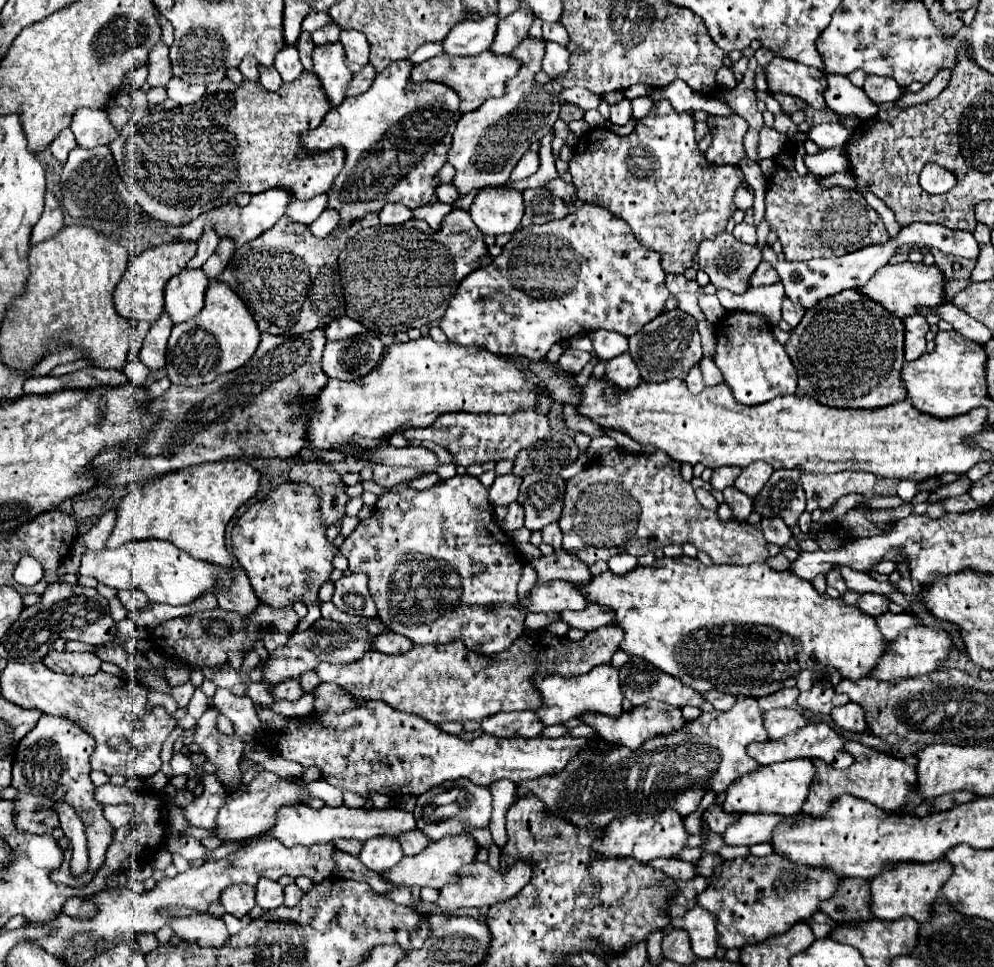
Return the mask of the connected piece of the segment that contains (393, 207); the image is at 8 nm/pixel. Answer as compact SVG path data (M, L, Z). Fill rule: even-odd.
M386 204L380 210L380 224L384 224L384 226L388 226L388 224L404 224L410 218L414 218L414 214L404 204Z

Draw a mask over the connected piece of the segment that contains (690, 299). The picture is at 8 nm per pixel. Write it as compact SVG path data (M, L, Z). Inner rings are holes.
M684 292L684 294L676 296L676 300L678 300L678 308L682 308L682 310L688 312L690 316L694 316L696 320L704 320L704 314L702 314L702 310L700 310L698 304L696 304L696 300L698 300L698 294L696 294L696 292L694 292L694 294Z

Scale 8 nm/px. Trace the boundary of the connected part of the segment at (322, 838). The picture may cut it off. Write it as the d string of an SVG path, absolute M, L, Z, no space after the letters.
M296 804L290 808L282 808L282 812L278 812L278 820L274 824L274 828L270 828L270 834L280 840L286 846L310 846L310 844L322 844L322 842L330 842L334 838L354 838L354 840L368 840L372 836L400 836L402 832L414 830L414 816L406 810L400 808L386 808L386 810L364 810L364 808L330 808L324 806L320 810L314 810L306 804Z

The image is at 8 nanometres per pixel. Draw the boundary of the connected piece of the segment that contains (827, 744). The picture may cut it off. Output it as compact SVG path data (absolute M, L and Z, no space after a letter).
M826 722L808 724L806 728L800 728L798 732L784 736L782 740L768 740L764 744L750 744L748 752L750 752L750 758L758 760L758 764L762 764L762 766L774 764L774 762L784 762L784 760L794 760L794 758L818 758L836 770L846 770L848 766L854 764L854 758L850 754L846 754L846 750L844 750L844 738L840 736L840 732L836 728L828 726Z

